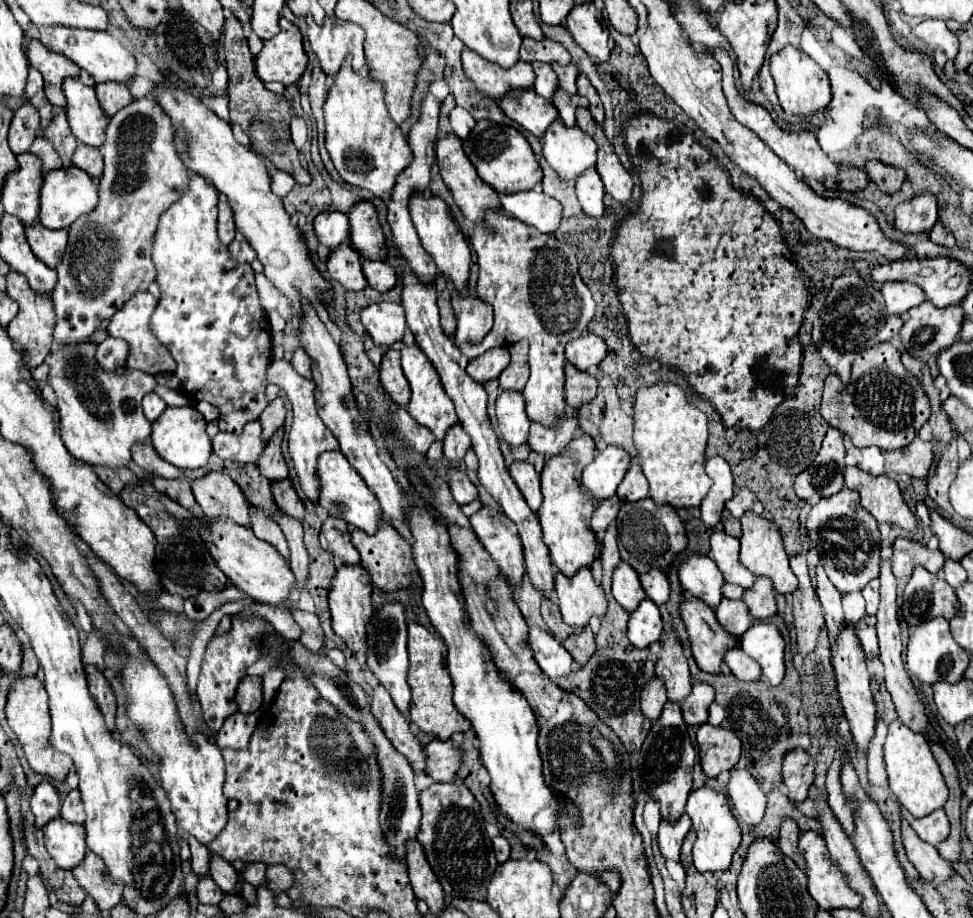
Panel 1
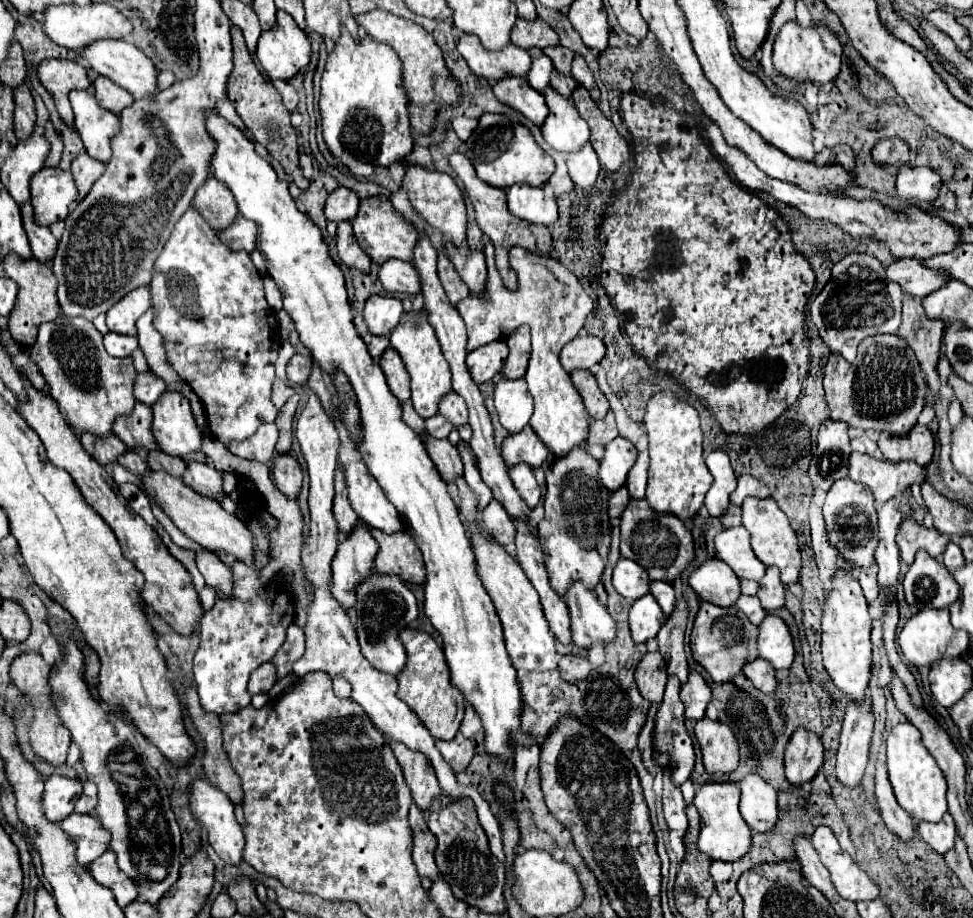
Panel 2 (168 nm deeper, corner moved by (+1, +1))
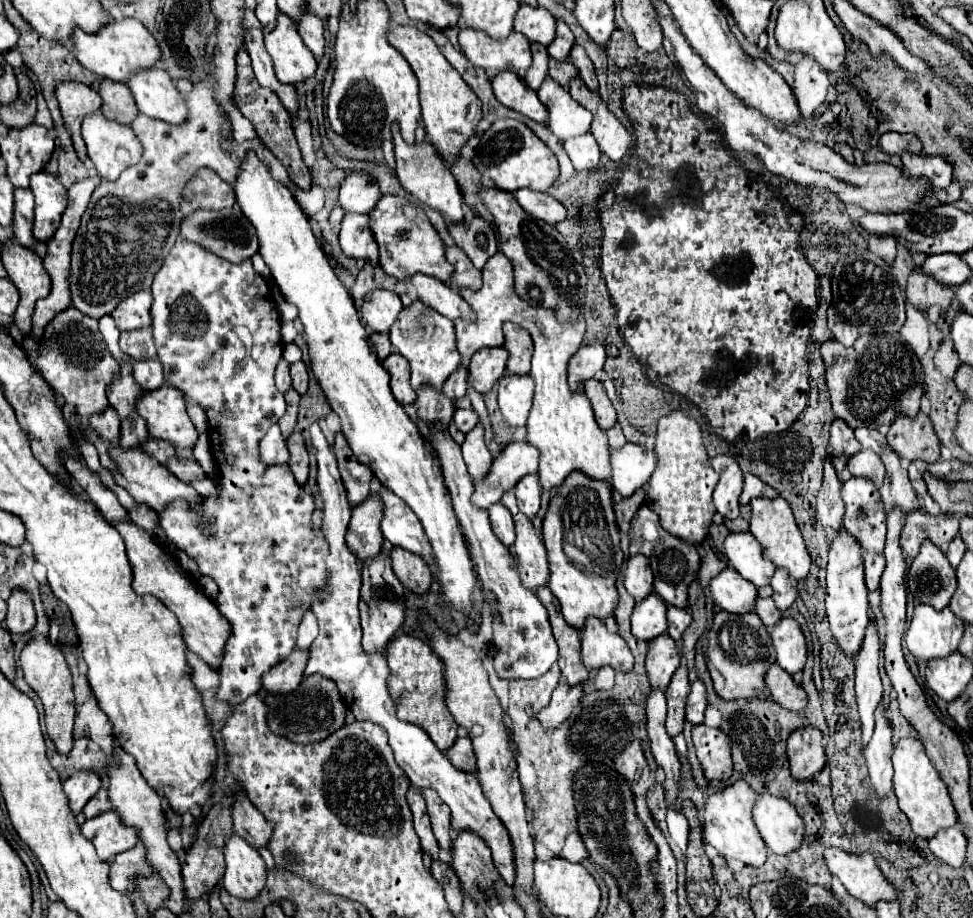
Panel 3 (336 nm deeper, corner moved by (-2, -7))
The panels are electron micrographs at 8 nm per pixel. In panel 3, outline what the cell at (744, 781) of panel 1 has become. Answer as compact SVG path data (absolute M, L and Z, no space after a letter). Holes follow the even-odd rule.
M770 794L758 796L754 822L766 846L774 854L790 854L802 846L806 824L788 800Z

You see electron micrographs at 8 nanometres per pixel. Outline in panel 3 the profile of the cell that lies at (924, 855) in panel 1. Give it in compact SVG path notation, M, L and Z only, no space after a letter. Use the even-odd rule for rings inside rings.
M882 702L876 708L876 726L870 742L864 748L866 766L872 778L872 784L880 796L892 790L892 726Z

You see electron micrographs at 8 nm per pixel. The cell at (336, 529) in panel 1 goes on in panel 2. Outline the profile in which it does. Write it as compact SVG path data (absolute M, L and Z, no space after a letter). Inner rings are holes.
M337 470L335 472L335 500L333 500L333 514L337 520L337 528L341 536L349 536L355 528L355 524L359 522L359 518L355 516L349 500L347 500L347 490L345 490L345 480L343 480L343 472Z

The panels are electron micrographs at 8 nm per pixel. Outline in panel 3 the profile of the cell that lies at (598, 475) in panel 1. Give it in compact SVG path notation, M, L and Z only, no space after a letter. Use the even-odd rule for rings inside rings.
M626 444L610 456L612 466L612 488L618 490L624 498L632 496L638 488L646 486L650 476L658 466L658 456L654 450L648 450L640 444Z

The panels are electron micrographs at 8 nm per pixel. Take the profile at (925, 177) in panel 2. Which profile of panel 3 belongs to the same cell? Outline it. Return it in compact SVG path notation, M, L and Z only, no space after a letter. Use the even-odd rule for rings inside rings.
M900 154L904 170L910 176L924 176L930 180L932 188L948 188L952 182L952 164L942 156L926 156L926 154Z

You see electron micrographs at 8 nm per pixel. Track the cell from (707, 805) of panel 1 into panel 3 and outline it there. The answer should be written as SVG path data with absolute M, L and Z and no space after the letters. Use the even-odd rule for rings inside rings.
M738 780L732 786L726 786L724 790L718 790L706 800L704 818L706 818L706 840L718 850L720 856L726 860L740 860L746 866L762 866L766 862L766 844L752 820L752 808L758 800L758 794L744 782Z

